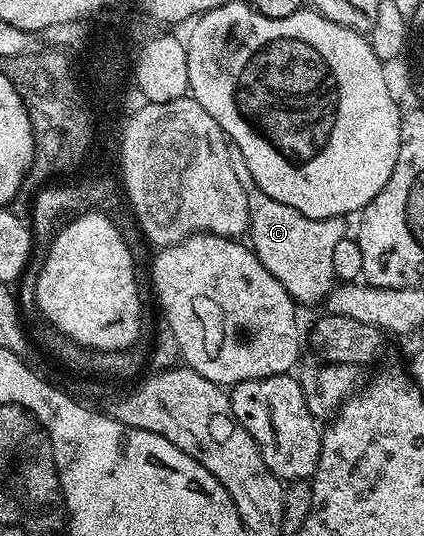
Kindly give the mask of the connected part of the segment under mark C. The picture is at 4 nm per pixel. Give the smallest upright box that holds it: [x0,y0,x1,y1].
[248,188,346,303]

